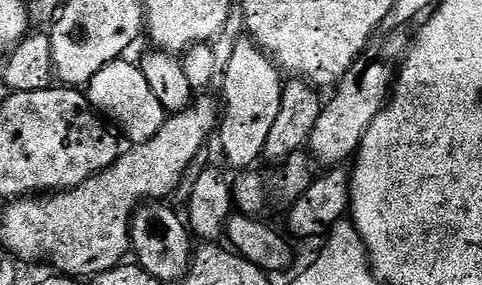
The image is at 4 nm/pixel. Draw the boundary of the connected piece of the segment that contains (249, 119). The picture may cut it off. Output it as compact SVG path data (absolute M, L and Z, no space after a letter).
M242 36L239 42L235 41L232 45L228 68L220 74L220 86L221 82L222 107L220 129L216 138L222 141L227 164L242 172L253 167L250 165L262 158L268 132L272 132L272 124L276 124L276 115L280 112L284 74L274 59L265 50L261 50L253 38Z

